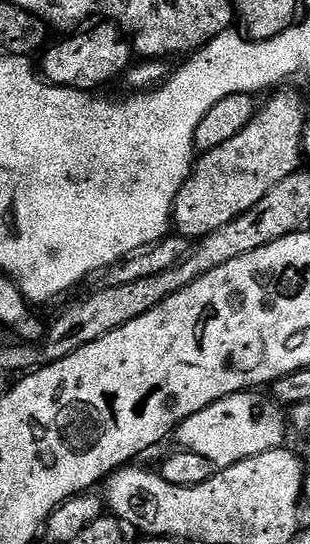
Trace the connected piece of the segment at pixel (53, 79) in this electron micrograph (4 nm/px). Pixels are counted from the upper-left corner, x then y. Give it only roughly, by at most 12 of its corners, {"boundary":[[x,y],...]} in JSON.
{"boundary":[[114,24],[42,51],[50,85],[95,92],[133,65]]}

